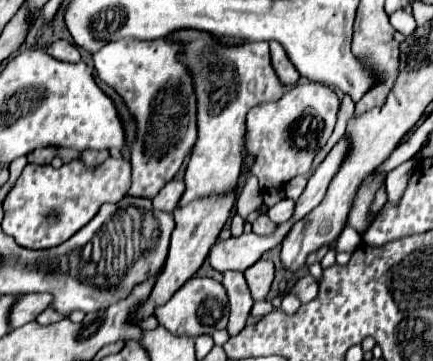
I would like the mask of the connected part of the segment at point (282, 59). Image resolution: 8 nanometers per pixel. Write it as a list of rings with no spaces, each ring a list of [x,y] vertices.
[[[271,42],[271,64],[283,86],[293,86],[299,80],[299,72],[295,70],[295,66],[291,66],[291,62],[279,42]]]

